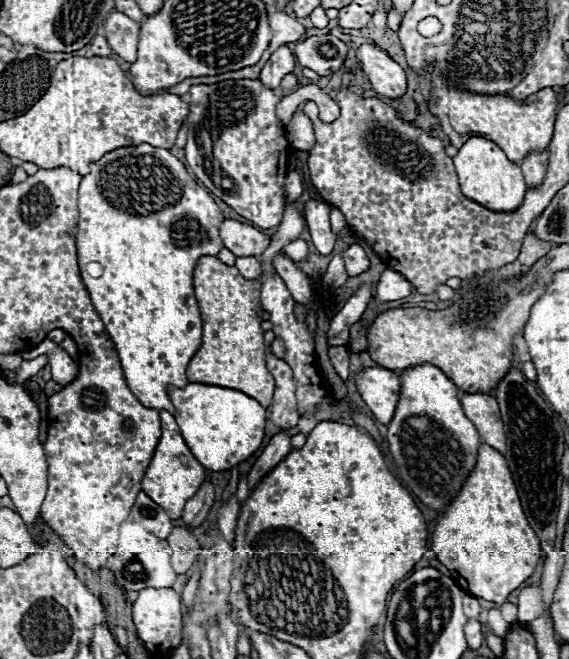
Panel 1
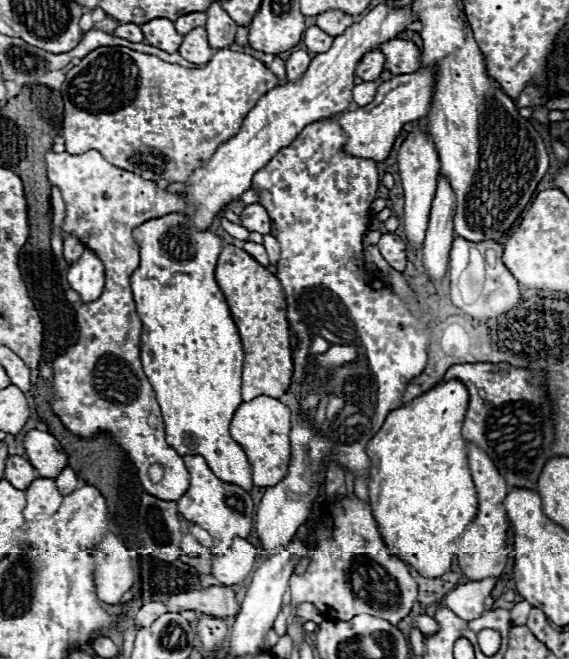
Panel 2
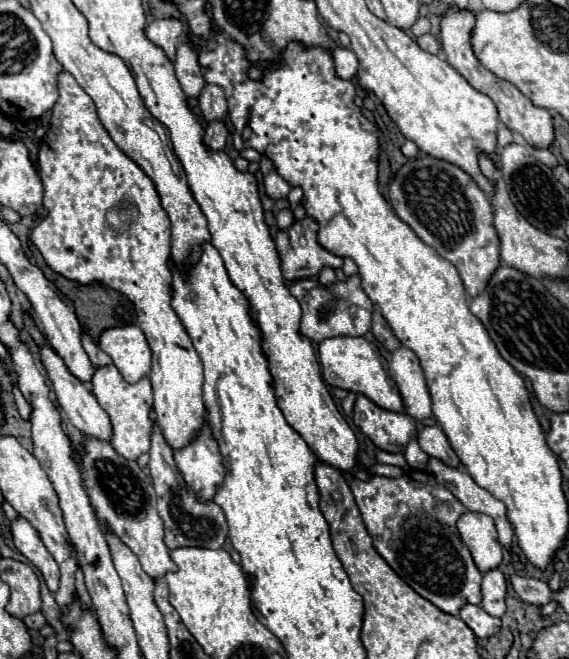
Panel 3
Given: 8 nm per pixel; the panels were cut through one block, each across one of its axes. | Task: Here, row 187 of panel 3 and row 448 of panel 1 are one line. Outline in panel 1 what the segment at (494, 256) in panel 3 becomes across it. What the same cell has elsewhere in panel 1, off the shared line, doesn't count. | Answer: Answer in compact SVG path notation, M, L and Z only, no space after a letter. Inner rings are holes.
M432 364L410 366L400 372L400 396L386 434L400 478L430 508L444 510L476 464L480 436L464 416L458 388Z

